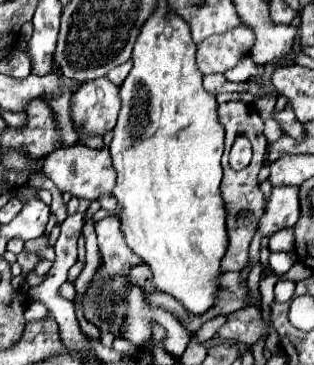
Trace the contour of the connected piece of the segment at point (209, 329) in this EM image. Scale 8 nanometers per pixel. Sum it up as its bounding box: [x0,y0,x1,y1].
[196,314,226,342]

